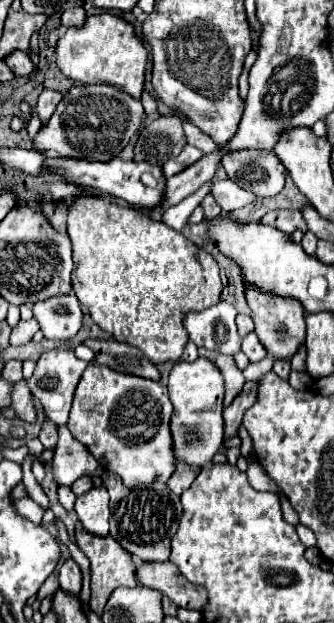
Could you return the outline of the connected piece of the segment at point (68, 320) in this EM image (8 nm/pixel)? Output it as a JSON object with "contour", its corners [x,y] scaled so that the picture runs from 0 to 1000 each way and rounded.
{"contour":[[[219,472],[165,475],[99,491],[99,507],[117,517],[135,543],[213,546],[243,526],[243,491]]]}

